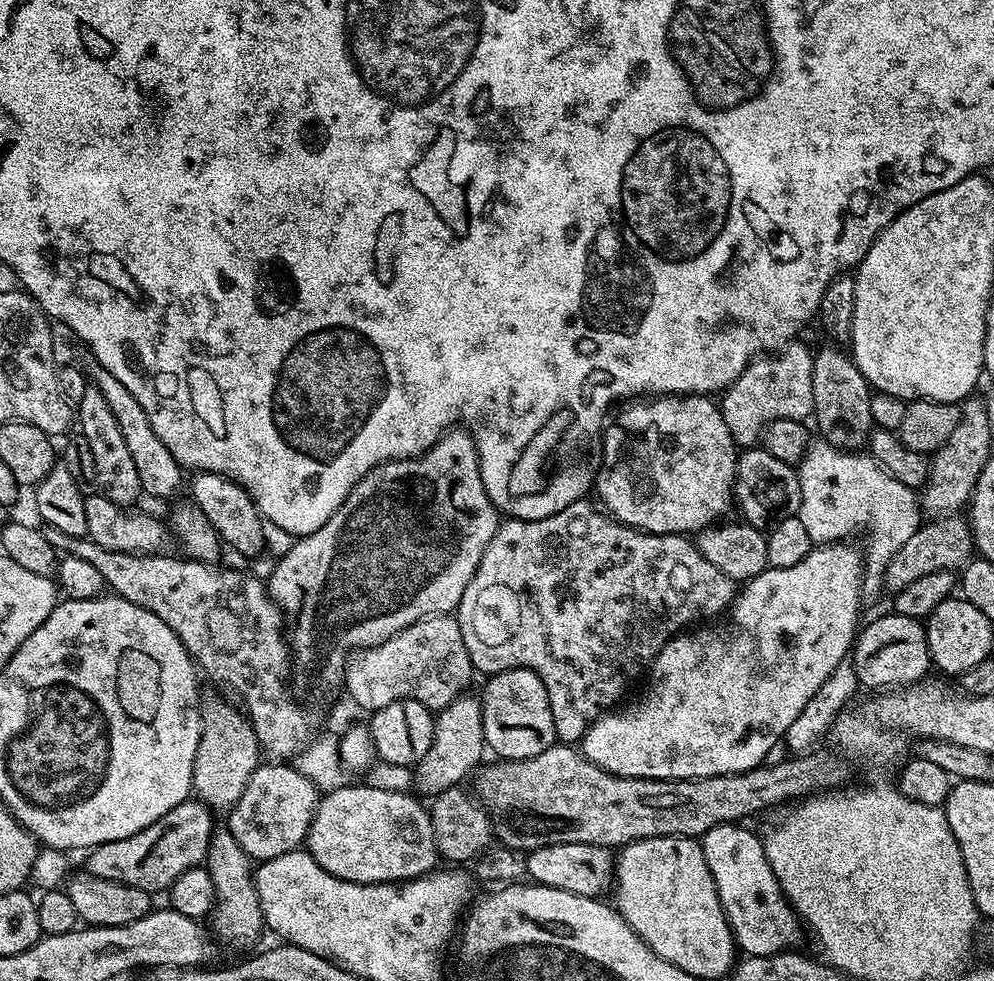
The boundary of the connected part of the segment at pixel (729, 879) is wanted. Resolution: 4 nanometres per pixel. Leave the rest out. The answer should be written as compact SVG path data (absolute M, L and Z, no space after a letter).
M740 822L714 826L704 833L700 849L704 851L706 866L714 878L716 893L732 928L737 949L744 956L787 952L800 940L802 921L780 891L780 883L770 870L761 837L756 837L744 826Z

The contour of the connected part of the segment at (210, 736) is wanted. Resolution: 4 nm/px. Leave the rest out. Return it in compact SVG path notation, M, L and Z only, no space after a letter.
M212 700L203 705L202 738L198 742L198 754L194 760L192 791L195 799L202 801L216 814L231 812L238 798L242 798L246 782L250 782L254 770L262 763L260 743L252 723L235 703L232 704Z

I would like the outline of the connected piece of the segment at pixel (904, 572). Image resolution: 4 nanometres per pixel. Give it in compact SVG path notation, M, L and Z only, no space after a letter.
M953 514L921 523L917 532L910 534L906 546L902 546L902 550L898 550L894 558L890 558L884 571L883 587L889 588L889 593L895 594L910 586L910 582L922 578L922 574L934 574L938 570L956 570L973 559L972 525L962 517L963 515Z

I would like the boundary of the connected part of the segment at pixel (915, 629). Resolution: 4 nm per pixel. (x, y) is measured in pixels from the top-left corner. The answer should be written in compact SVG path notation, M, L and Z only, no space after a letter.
M891 615L880 616L868 625L865 623L854 641L850 663L865 689L903 690L909 684L920 683L929 675L930 657L925 625L914 616Z

